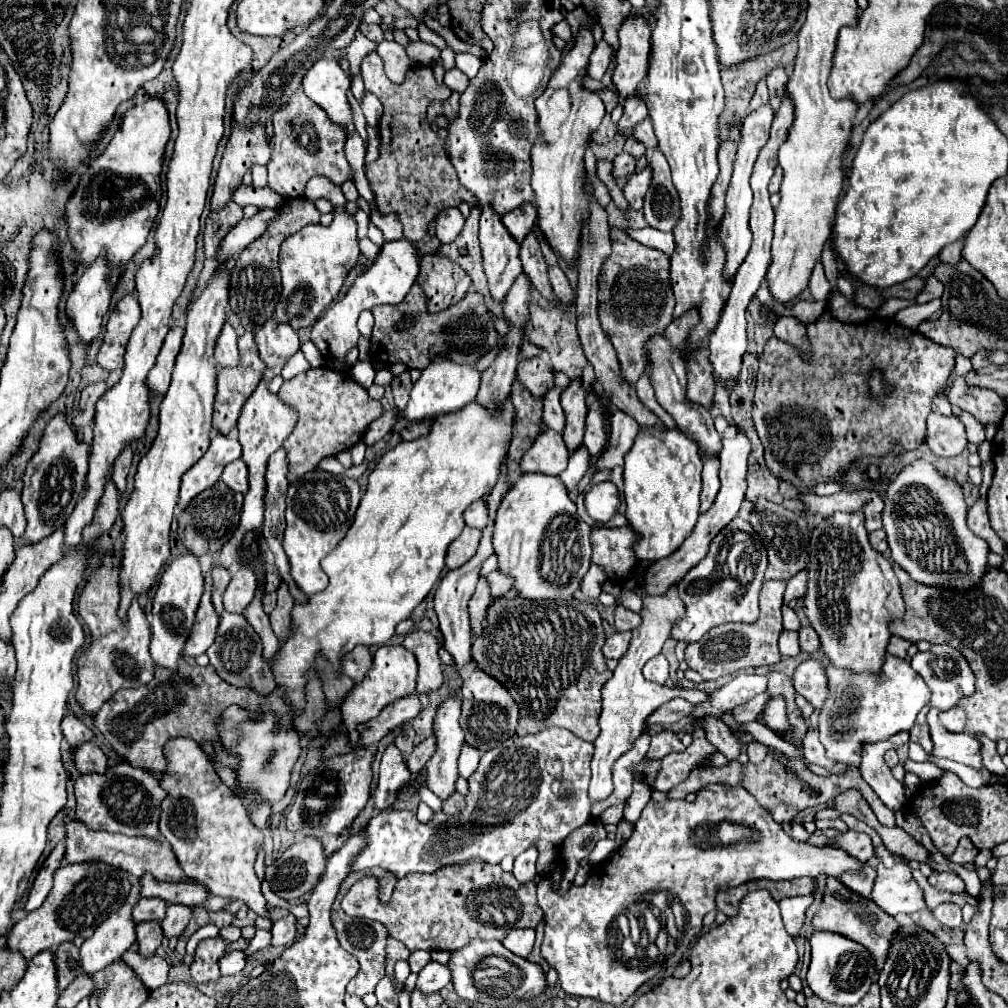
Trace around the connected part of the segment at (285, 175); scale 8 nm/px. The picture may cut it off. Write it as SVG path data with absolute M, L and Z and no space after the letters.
M299 88L299 92L295 92L295 96L291 96L291 100L285 104L285 108L279 108L279 112L275 112L275 116L273 116L271 160L267 164L267 168L269 168L269 188L273 192L281 194L285 200L291 200L291 198L303 196L305 184L311 176L325 176L333 184L341 186L347 178L351 178L351 166L349 166L349 162L345 158L345 152L343 152L345 138L347 138L347 134L343 132L343 128L339 128L339 124L331 122L331 118L311 98L305 96L303 88Z

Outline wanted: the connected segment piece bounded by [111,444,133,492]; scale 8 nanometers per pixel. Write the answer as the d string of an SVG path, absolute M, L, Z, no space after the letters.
M127 444L127 448L123 448L121 456L117 456L117 460L115 460L115 470L113 470L111 478L113 478L115 486L119 488L119 492L125 490L125 478L127 478L129 466L131 466L131 454L133 454L133 452L131 452L131 446Z

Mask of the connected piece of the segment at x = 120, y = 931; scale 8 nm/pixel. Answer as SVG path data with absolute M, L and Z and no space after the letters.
M133 884L127 902L121 910L113 912L103 924L89 936L81 952L81 966L87 974L95 974L103 970L107 964L119 960L135 942L135 922L131 920L131 908L141 898L139 884Z

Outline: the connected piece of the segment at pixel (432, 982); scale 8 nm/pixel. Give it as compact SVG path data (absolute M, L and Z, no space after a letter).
M429 962L417 978L415 988L421 990L423 994L435 994L439 992L443 986L447 986L451 982L451 972L447 966L439 964L439 962Z

